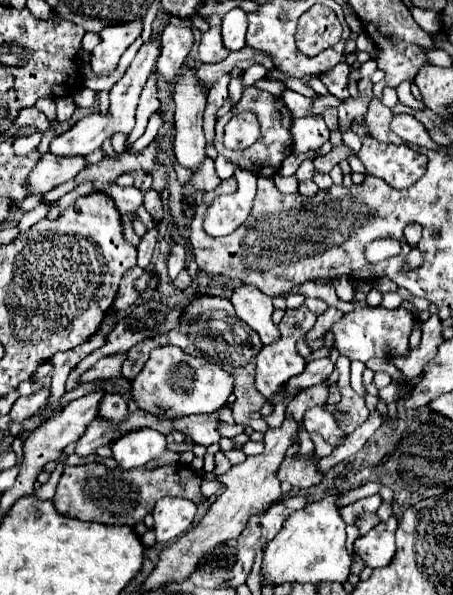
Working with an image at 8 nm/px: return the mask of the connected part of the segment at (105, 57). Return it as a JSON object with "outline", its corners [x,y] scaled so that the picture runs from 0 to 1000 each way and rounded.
{"outline":[[[313,34],[234,44],[230,50],[221,50],[225,71],[199,91],[199,114],[208,118],[208,124],[243,124],[247,118],[256,118],[265,94],[309,57]]]}

